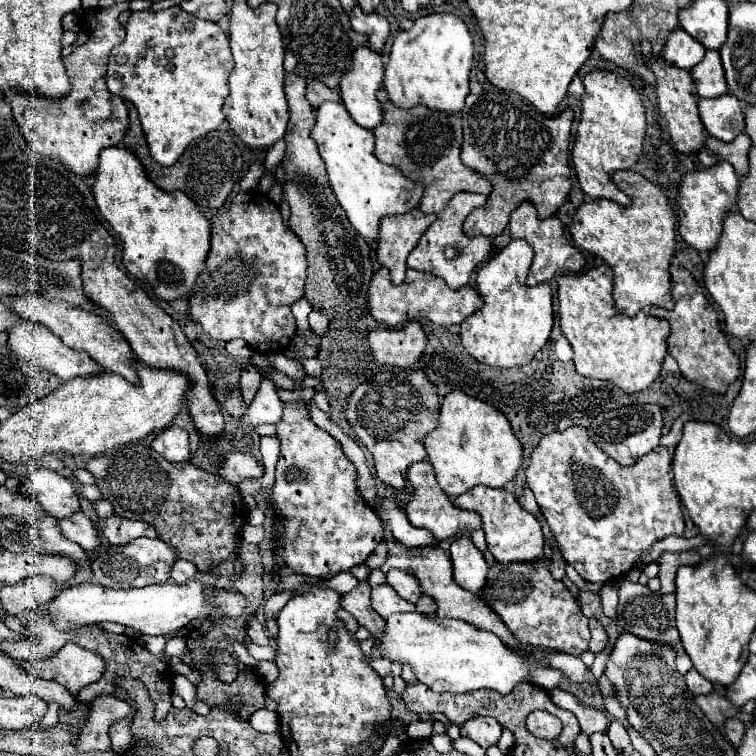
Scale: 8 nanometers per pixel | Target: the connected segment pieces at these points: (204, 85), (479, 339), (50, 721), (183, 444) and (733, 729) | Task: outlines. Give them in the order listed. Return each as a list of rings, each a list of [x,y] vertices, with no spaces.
[[[174,5],[156,13],[148,9],[130,15],[126,23],[126,39],[110,51],[106,81],[108,89],[114,95],[120,95],[136,107],[154,161],[170,167],[178,161],[190,141],[218,129],[220,123],[226,119],[222,113],[222,105],[230,93],[228,75],[232,73],[232,69],[234,59],[226,33],[216,23],[198,19]]]
[[[510,241],[478,271],[476,291],[484,297],[484,305],[460,325],[460,341],[476,361],[500,369],[520,367],[530,363],[546,345],[554,323],[552,291],[548,283],[536,287],[524,285],[530,263],[532,247],[526,245],[526,241]]]
[[[50,703],[48,705],[48,713],[44,715],[44,719],[42,719],[42,725],[40,725],[40,729],[44,729],[44,727],[54,727],[56,723],[58,723],[58,703]]]
[[[168,427],[162,433],[156,435],[156,439],[150,445],[158,455],[162,455],[170,463],[180,463],[190,459],[188,449],[188,433],[180,427]]]
[[[726,721],[726,737],[728,737],[736,747],[740,747],[742,737],[744,737],[744,731],[746,731],[746,725],[744,725],[742,721]]]

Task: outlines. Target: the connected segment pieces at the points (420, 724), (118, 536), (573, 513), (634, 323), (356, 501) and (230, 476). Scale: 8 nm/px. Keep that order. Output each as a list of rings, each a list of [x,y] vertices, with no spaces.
[[[414,721],[408,725],[408,737],[410,739],[430,739],[432,735],[432,721]]]
[[[118,515],[108,517],[108,519],[100,519],[98,525],[100,525],[102,535],[108,539],[108,543],[116,545],[116,547],[128,545],[138,537],[156,537],[156,529],[152,529],[152,525],[148,525],[144,521],[122,519]]]
[[[572,427],[572,431],[548,433],[534,445],[526,467],[526,481],[536,495],[538,507],[544,519],[548,521],[552,535],[556,535],[560,541],[570,541],[558,543],[558,549],[562,551],[566,563],[570,563],[582,579],[590,583],[606,583],[626,575],[636,565],[638,557],[658,539],[684,533],[684,513],[672,483],[670,465],[672,457],[668,449],[659,445],[654,451],[641,457],[632,467],[622,467],[604,451],[596,449],[592,441],[588,441],[586,429]]]
[[[608,265],[594,267],[586,273],[558,277],[558,301],[560,301],[558,313],[560,313],[562,335],[570,341],[570,345],[574,349],[574,365],[580,375],[586,378],[610,381],[626,393],[642,391],[658,379],[660,365],[668,353],[666,339],[670,335],[670,323],[664,319],[646,315],[642,311],[636,317],[628,317],[628,315],[620,313],[612,299],[612,269]]]
[[[304,401],[284,403],[282,419],[276,423],[276,437],[280,439],[280,459],[276,465],[276,483],[272,489],[272,507],[282,519],[284,537],[284,565],[302,575],[328,579],[340,571],[364,563],[384,531],[378,515],[358,495],[356,469],[342,453],[340,443],[318,429],[308,417]]]
[[[234,451],[234,453],[230,453],[230,455],[224,459],[218,475],[224,477],[226,481],[230,481],[232,485],[238,485],[242,479],[262,477],[262,475],[264,475],[264,467],[262,467],[260,461],[258,461],[256,457],[252,457],[250,453]]]

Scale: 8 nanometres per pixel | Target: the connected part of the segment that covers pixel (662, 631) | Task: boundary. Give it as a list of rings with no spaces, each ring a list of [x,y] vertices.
[[[624,579],[620,583],[620,603],[618,603],[618,623],[620,627],[624,627],[626,631],[656,641],[656,643],[670,643],[670,645],[678,645],[680,637],[678,637],[678,629],[676,629],[676,621],[674,621],[674,595],[662,595],[662,593],[654,593],[650,591],[646,585],[640,583],[630,583],[628,579]]]

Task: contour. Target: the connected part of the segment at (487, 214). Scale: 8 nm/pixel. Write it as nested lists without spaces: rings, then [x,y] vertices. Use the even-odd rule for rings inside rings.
[[[484,91],[480,95],[468,95],[466,107],[462,111],[462,127],[464,127],[464,143],[460,159],[464,165],[468,165],[472,171],[480,173],[492,183],[492,193],[488,195],[488,201],[484,207],[474,209],[470,217],[464,221],[464,233],[468,237],[496,237],[500,235],[506,225],[510,213],[524,201],[530,201],[540,219],[552,217],[554,211],[564,203],[568,191],[570,191],[570,133],[572,133],[572,121],[574,111],[566,109],[556,117],[546,117],[536,111],[530,103],[524,103],[520,95],[508,93],[508,91]]]

